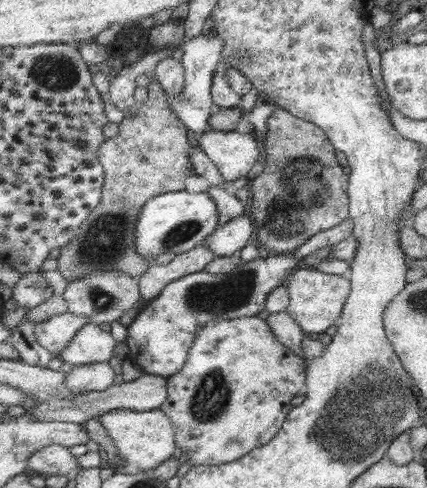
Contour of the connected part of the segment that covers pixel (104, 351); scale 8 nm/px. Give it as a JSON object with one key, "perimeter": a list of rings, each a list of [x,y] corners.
{"perimeter":[[[91,323],[82,328],[71,346],[64,350],[62,361],[67,368],[110,362],[116,343],[110,331]]]}

